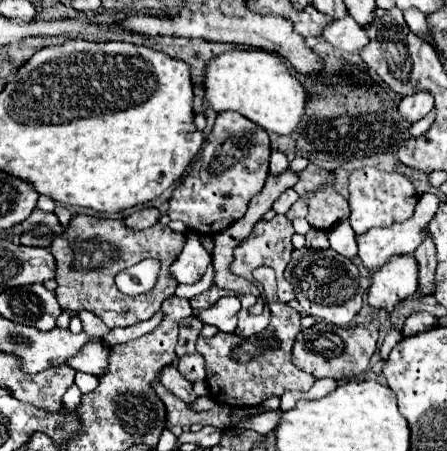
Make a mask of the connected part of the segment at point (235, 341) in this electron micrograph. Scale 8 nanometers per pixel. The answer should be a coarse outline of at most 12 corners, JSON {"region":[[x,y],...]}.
{"region":[[254,269],[272,317],[248,339],[198,337],[216,403],[252,407],[314,383],[290,363],[300,313]]}

